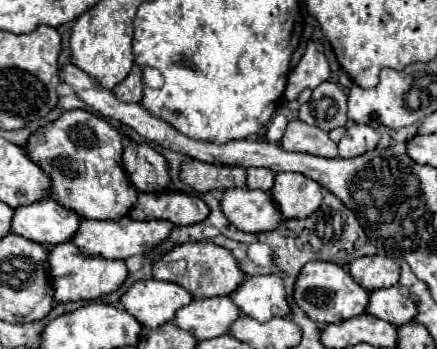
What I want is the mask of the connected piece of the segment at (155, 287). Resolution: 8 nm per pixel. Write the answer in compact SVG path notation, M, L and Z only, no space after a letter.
M140 279L120 297L122 307L138 319L140 325L152 329L172 321L174 313L190 301L192 295L184 287L158 279Z

